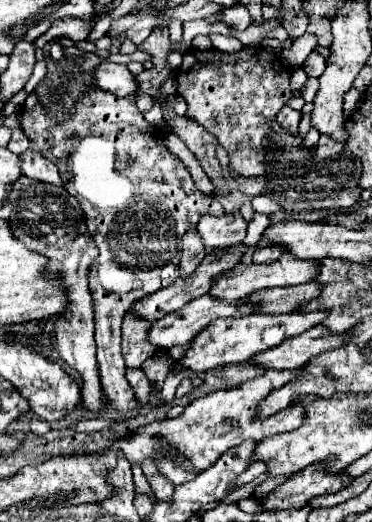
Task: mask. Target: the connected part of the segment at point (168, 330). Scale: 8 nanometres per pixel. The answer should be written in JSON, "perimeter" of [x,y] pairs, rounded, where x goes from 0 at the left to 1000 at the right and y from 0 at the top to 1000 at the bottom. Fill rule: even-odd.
{"perimeter":[[[538,567],[516,579],[505,579],[495,590],[478,598],[446,602],[435,613],[409,617],[398,628],[398,655],[409,663],[495,663],[538,636],[554,628],[570,613],[586,609],[634,609],[634,605],[667,605],[677,602],[677,582],[645,586],[640,579],[613,582],[565,567]]]}

